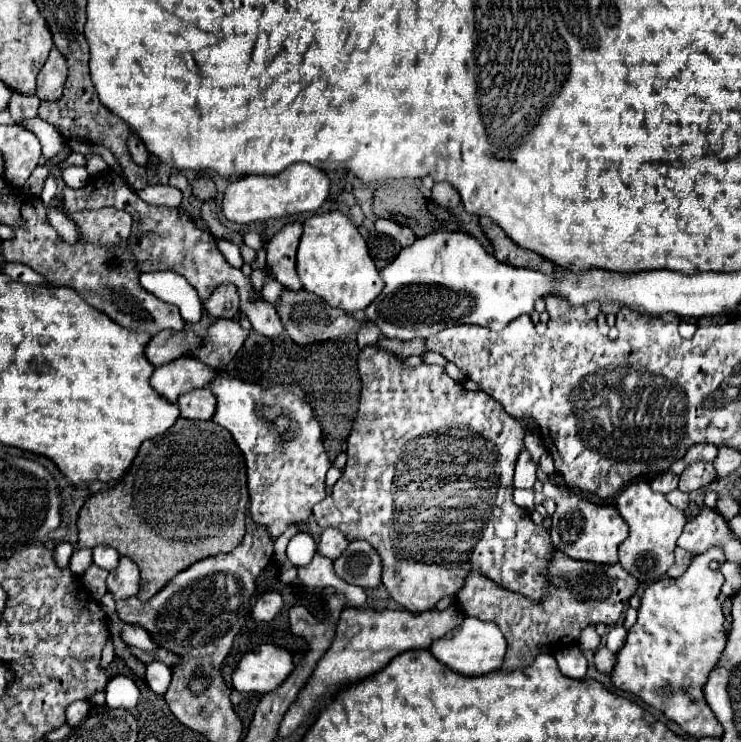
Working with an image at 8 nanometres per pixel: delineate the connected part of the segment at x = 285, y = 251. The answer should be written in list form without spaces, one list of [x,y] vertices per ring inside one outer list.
[[[294,222],[284,226],[276,236],[268,240],[266,246],[266,268],[272,278],[276,278],[288,290],[302,290],[296,274],[296,250],[302,236],[302,224]]]

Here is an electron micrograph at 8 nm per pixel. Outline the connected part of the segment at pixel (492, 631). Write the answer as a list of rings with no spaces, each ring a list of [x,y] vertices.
[[[466,616],[458,628],[450,630],[444,638],[436,640],[430,650],[450,670],[460,672],[464,676],[480,676],[480,674],[488,674],[502,668],[506,648],[508,648],[506,638],[494,622],[484,622],[484,620]]]

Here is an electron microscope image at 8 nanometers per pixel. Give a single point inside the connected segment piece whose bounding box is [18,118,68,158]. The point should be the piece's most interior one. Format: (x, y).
(52, 142)

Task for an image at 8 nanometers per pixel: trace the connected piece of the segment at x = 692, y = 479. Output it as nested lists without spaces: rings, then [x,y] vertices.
[[[696,462],[682,472],[678,488],[682,492],[690,494],[696,490],[704,490],[704,486],[712,484],[714,480],[716,480],[716,470],[714,470],[712,462]]]

